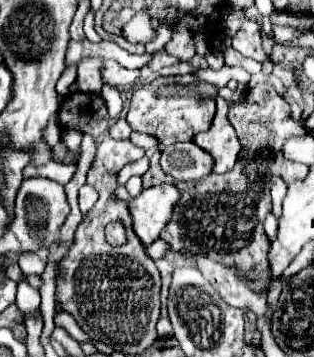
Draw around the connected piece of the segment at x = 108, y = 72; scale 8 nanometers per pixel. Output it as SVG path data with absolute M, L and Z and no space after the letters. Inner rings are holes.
M106 60L102 64L102 82L108 86L130 86L140 78L140 70L128 70L116 64L114 60Z

